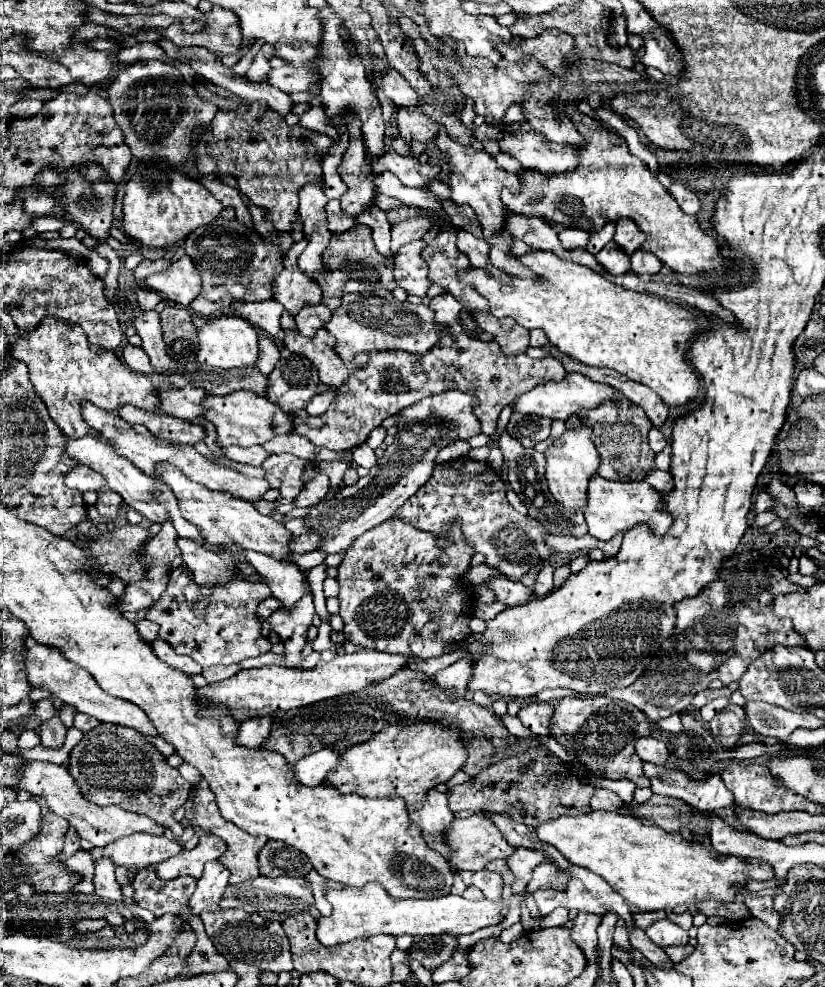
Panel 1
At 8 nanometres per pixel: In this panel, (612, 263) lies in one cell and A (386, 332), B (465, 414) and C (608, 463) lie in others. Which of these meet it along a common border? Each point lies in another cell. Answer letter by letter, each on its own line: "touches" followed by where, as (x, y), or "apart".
A: apart
B: apart
C: apart

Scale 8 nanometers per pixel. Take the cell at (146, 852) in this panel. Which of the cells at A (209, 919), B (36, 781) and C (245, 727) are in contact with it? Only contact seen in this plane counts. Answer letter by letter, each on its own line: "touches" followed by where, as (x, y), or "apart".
A: apart
B: touches (129, 834)
C: apart

